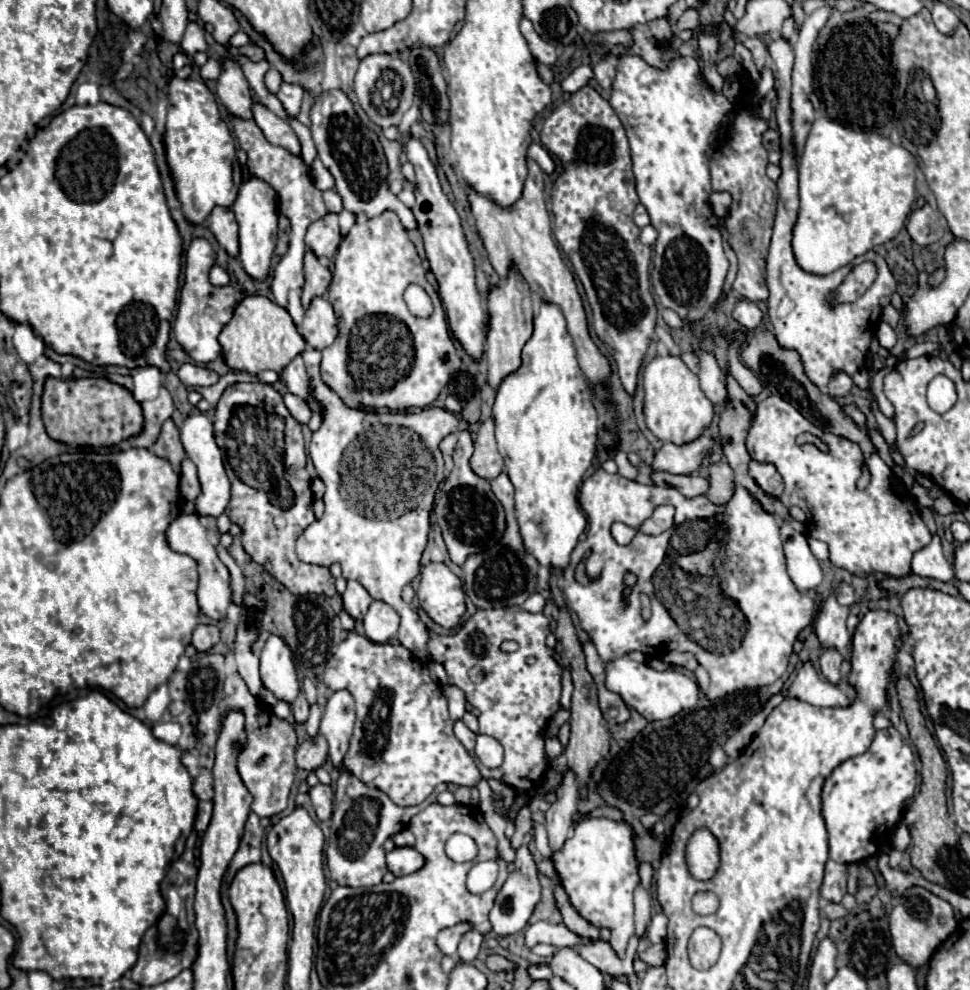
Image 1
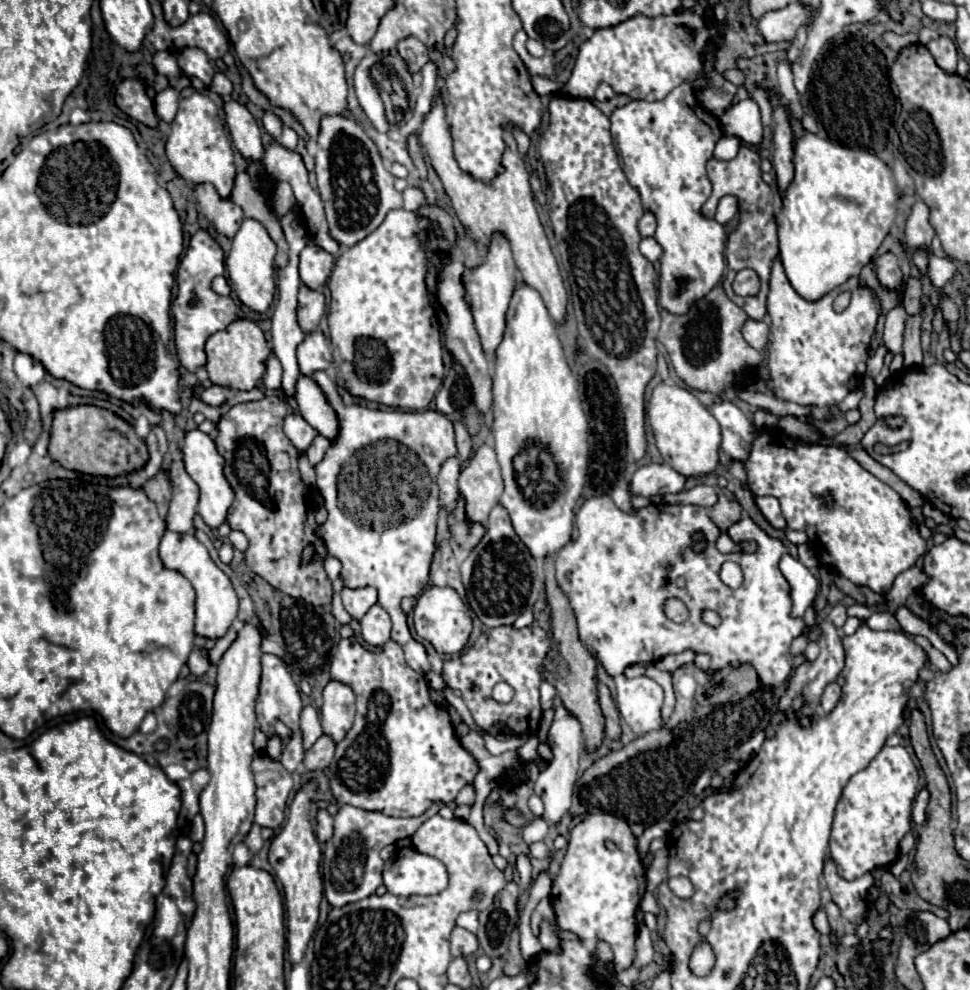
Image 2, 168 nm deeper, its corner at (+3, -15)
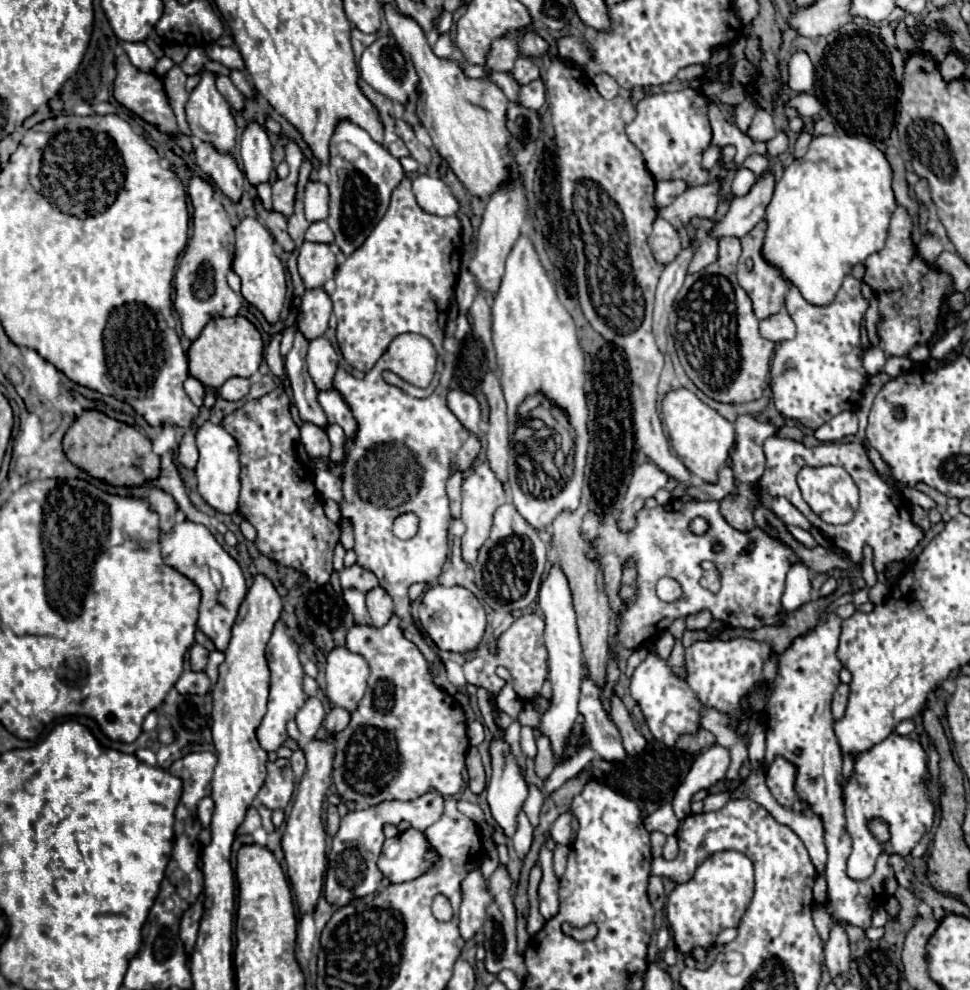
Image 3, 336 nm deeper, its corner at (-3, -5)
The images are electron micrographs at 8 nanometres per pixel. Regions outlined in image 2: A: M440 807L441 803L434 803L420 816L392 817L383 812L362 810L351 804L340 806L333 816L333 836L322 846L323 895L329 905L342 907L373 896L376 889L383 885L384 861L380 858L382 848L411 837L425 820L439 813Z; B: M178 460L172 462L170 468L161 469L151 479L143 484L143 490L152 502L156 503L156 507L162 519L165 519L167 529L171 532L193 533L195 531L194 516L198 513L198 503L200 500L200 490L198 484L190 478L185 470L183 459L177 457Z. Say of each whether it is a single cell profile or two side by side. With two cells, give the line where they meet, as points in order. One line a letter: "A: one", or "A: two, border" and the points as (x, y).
A: one
B: two, border (167, 469), (172, 495), (165, 519)

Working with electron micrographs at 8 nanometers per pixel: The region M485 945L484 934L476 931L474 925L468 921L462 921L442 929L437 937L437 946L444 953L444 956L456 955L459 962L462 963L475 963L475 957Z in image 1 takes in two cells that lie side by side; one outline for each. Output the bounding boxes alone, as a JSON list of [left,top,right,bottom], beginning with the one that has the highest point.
[[437,921,474,956],[456,928,484,964]]

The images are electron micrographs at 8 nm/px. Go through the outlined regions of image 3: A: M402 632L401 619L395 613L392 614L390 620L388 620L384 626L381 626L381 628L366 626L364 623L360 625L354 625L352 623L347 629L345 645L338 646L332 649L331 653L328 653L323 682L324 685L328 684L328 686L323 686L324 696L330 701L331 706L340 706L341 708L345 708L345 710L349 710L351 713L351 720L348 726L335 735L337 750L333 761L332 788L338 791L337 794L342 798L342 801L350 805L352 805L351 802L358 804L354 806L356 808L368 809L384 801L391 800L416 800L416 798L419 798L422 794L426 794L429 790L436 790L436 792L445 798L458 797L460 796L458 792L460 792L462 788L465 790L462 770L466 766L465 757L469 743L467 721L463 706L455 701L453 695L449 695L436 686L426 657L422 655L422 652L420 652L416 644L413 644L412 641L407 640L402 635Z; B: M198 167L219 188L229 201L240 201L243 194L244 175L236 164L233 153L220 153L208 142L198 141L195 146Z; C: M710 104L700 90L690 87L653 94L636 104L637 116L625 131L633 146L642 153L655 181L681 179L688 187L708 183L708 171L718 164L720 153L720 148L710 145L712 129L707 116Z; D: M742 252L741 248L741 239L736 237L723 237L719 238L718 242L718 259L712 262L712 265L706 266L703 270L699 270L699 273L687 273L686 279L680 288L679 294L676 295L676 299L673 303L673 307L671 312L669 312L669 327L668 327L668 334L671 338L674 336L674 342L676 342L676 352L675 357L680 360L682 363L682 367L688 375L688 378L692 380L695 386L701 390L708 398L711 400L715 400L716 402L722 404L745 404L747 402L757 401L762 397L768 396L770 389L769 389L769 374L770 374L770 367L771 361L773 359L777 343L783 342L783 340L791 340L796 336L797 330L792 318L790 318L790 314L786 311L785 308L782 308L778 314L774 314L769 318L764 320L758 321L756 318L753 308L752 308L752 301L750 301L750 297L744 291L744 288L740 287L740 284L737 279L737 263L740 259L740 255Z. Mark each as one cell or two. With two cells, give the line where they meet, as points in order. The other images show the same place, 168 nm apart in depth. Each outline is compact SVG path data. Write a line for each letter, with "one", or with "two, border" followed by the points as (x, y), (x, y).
A: two, border (345, 644), (351, 651), (359, 653), (369, 667), (366, 689), (350, 712)
B: one
C: two, border (711, 145), (701, 154), (700, 165), (707, 171)
D: two, border (759, 321), (759, 333), (776, 343)

